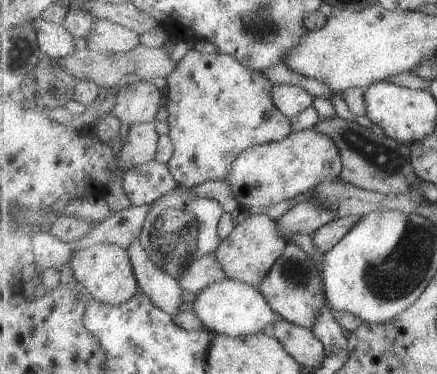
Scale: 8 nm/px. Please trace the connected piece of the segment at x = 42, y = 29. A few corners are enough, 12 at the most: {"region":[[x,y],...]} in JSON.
{"region":[[42,16],[34,22],[43,56],[76,51],[76,37]]}

